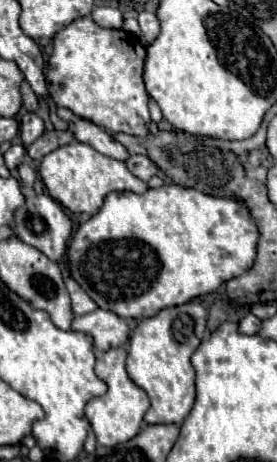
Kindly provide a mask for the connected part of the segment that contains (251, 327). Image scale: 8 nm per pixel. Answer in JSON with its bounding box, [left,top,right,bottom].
[238,313,261,335]

